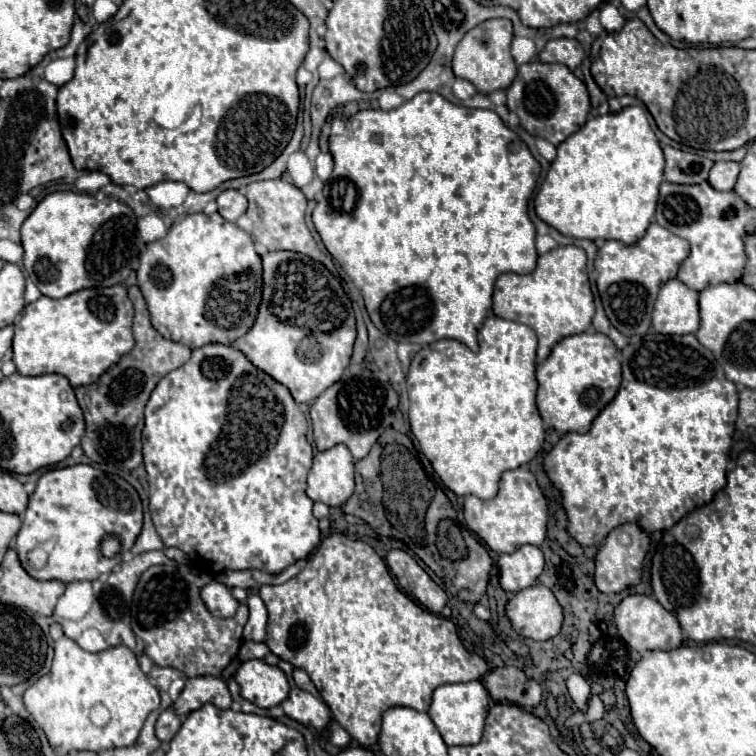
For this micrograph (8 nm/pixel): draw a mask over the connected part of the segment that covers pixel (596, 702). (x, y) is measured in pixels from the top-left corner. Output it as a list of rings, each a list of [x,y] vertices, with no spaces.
[[[591,695],[589,713],[585,715],[585,719],[587,721],[597,721],[597,719],[601,719],[601,715],[603,715],[603,701],[601,701],[599,695]]]

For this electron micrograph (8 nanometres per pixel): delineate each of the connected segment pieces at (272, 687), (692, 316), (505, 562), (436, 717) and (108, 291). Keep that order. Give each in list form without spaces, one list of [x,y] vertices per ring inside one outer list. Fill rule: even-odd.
[[[261,659],[245,661],[235,671],[241,697],[261,709],[281,705],[289,697],[289,681],[279,667],[271,667]]]
[[[679,279],[667,281],[653,309],[653,329],[663,335],[687,335],[699,329],[699,293]]]
[[[523,545],[515,553],[499,557],[499,583],[507,593],[517,593],[537,581],[543,565],[543,551],[535,545]]]
[[[481,681],[469,683],[455,683],[455,685],[441,685],[433,693],[433,703],[429,707],[429,717],[433,719],[435,727],[439,729],[443,741],[453,745],[477,745],[481,741],[481,733],[485,727],[485,717],[489,709],[489,693]]]
[[[125,285],[105,287],[105,289],[83,289],[71,293],[63,299],[41,297],[35,303],[29,303],[15,323],[13,337],[13,361],[21,375],[45,375],[59,373],[69,379],[73,387],[95,383],[111,365],[115,365],[121,355],[135,347],[135,339],[131,333],[133,323],[133,303],[127,297]]]

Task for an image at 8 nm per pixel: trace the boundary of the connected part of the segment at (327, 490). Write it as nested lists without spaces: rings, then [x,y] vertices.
[[[335,445],[327,451],[317,453],[313,457],[313,467],[309,469],[307,475],[307,497],[311,501],[321,501],[329,507],[341,507],[355,491],[353,473],[355,473],[355,459],[345,445]]]

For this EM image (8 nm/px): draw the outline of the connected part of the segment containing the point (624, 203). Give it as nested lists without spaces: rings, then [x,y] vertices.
[[[628,106],[619,113],[589,119],[577,133],[557,145],[557,157],[535,195],[535,213],[559,233],[575,239],[617,239],[627,245],[641,239],[653,221],[659,185],[663,181],[663,151],[649,127],[646,111],[641,106]]]

